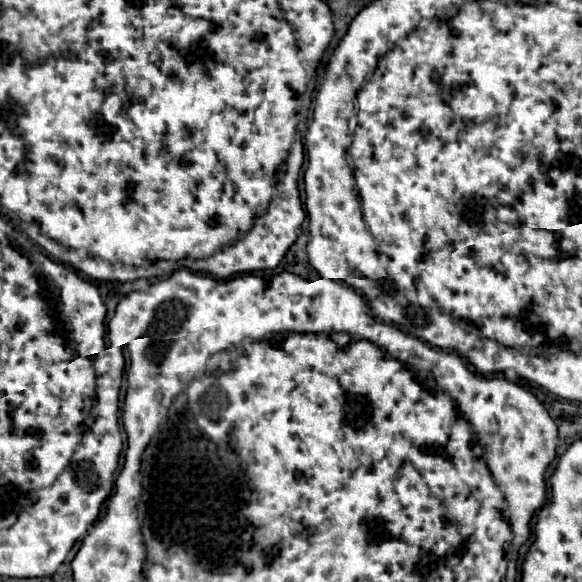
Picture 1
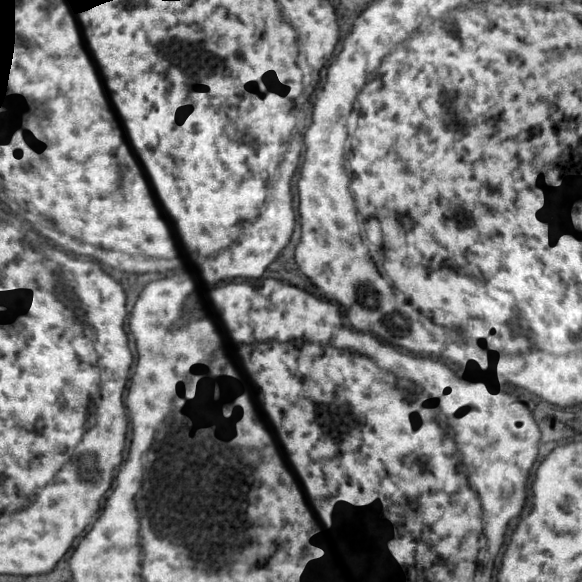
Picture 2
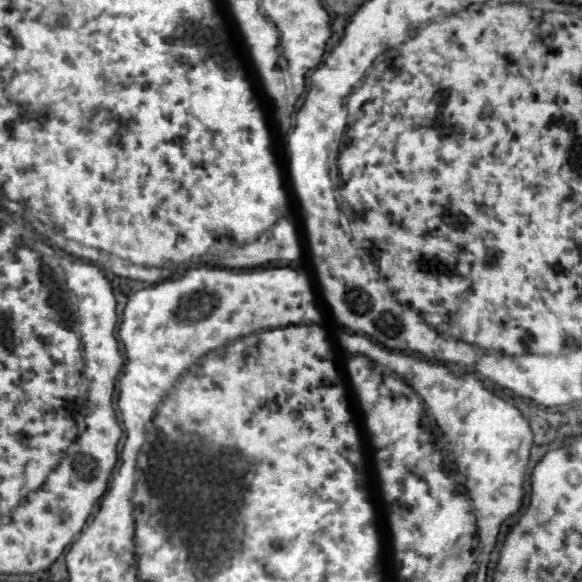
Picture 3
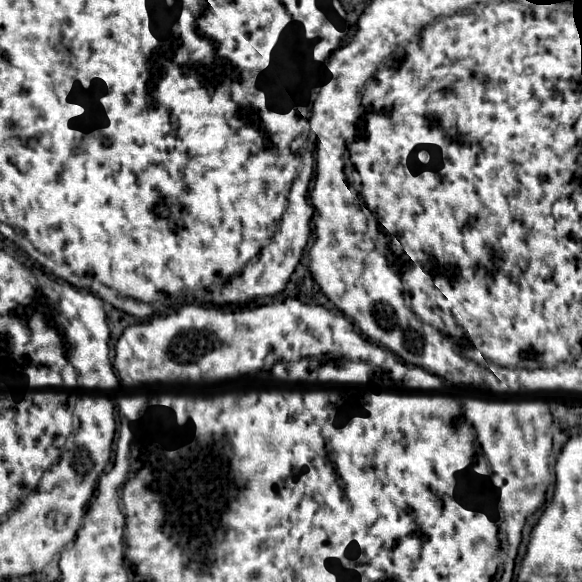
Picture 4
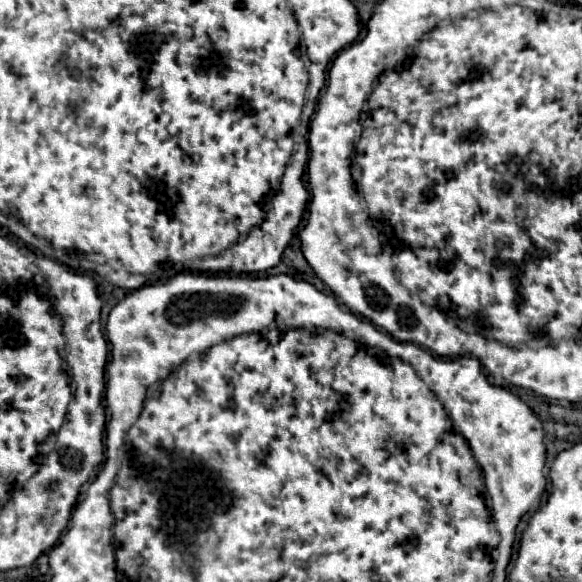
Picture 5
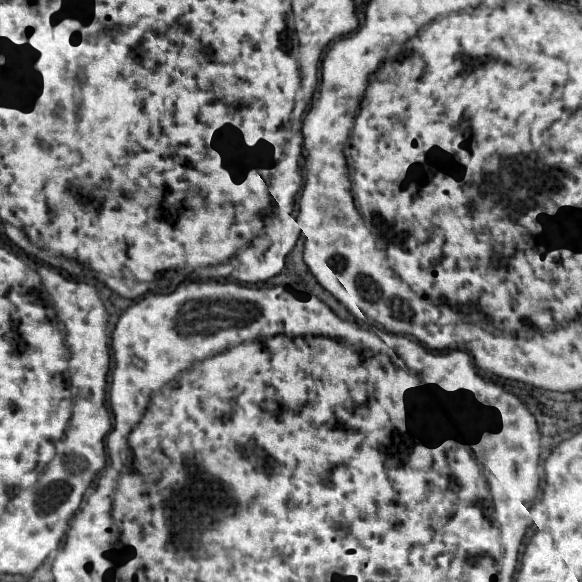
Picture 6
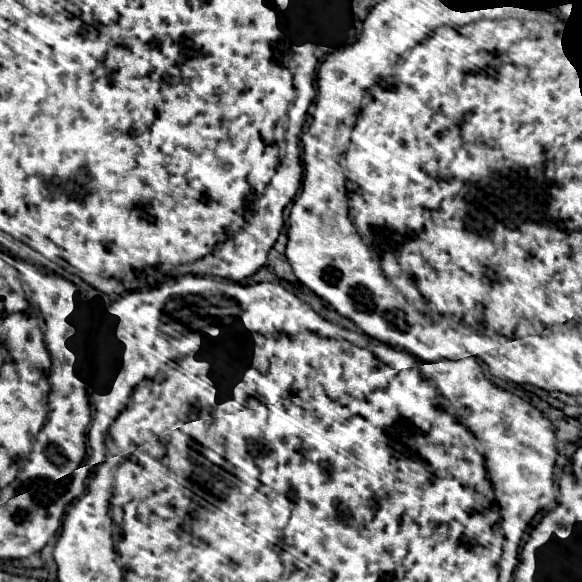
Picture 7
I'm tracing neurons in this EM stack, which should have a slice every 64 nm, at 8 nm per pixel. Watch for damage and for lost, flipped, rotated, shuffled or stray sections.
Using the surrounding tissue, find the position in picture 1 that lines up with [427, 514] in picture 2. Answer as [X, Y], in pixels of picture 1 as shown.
[448, 506]

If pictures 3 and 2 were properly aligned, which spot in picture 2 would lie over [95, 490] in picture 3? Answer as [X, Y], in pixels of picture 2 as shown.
[96, 488]

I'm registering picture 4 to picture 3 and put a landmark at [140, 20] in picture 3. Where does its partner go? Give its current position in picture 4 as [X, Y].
[127, 40]

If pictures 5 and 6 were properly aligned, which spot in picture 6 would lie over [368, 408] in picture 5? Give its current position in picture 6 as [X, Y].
[374, 416]

